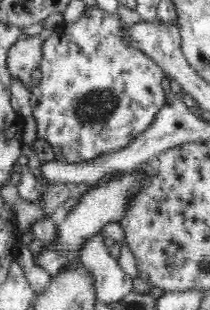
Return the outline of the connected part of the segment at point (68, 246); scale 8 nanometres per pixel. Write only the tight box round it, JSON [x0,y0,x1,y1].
[34,171,142,276]

